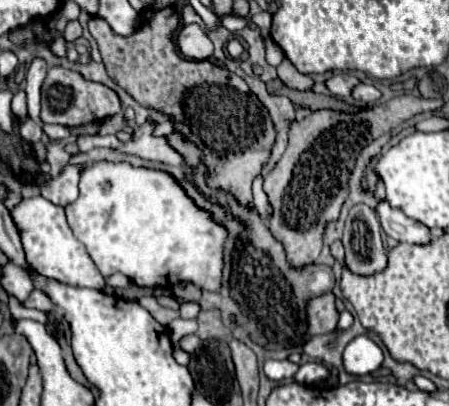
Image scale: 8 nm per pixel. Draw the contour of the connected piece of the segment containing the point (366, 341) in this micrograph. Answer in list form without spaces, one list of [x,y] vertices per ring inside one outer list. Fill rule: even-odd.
[[[366,335],[356,337],[344,349],[344,369],[352,375],[368,375],[382,365],[382,349]]]

